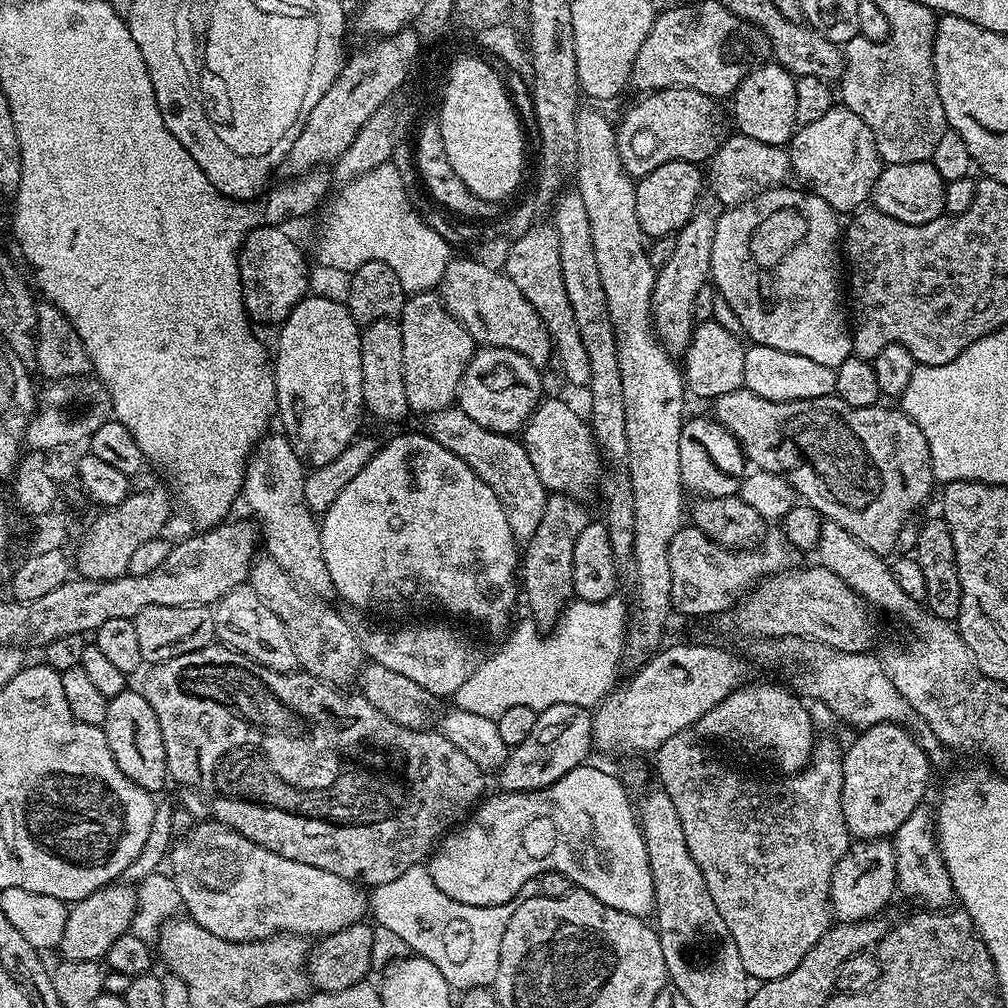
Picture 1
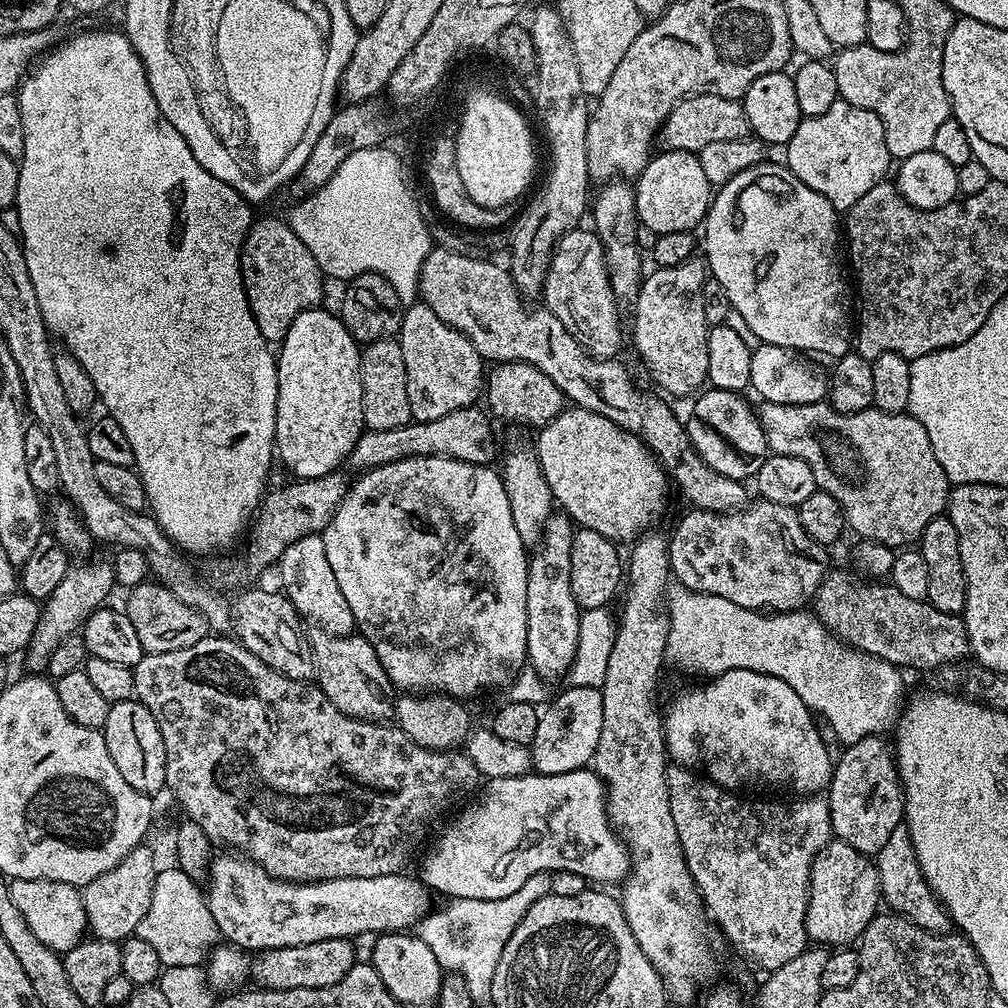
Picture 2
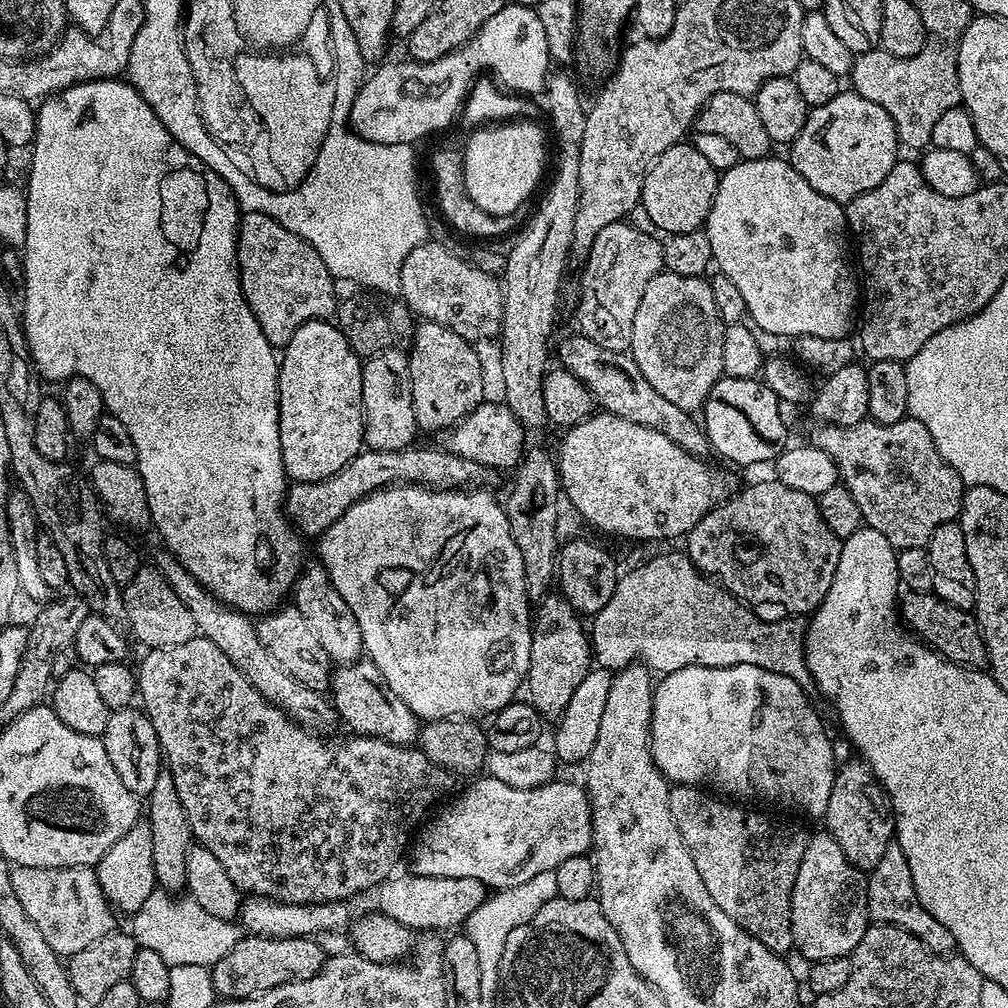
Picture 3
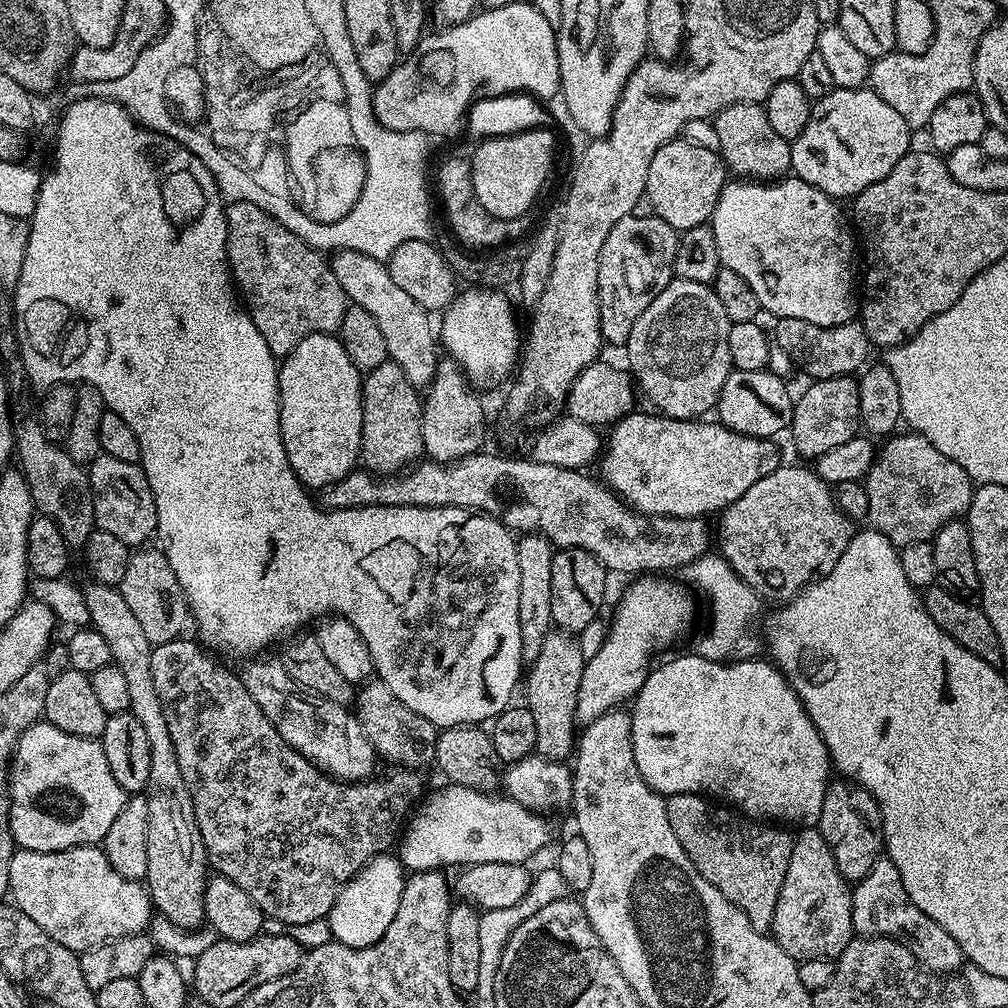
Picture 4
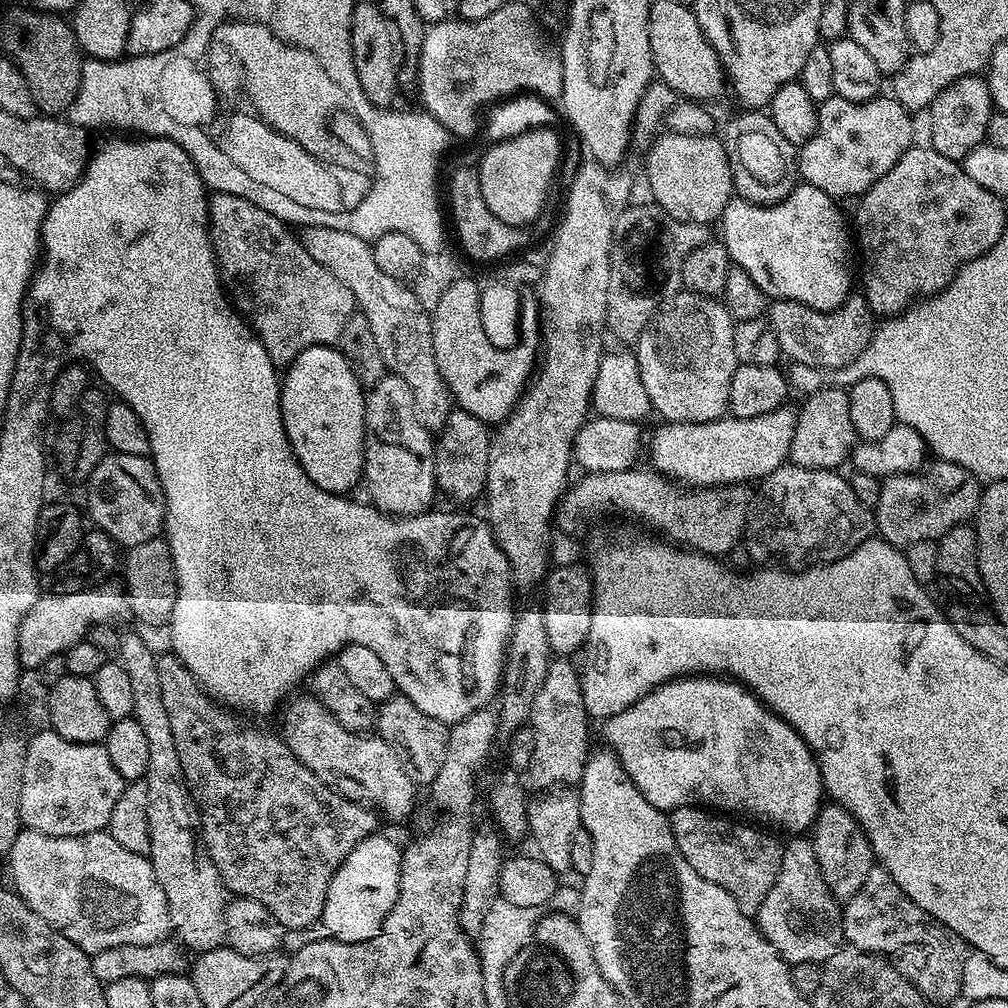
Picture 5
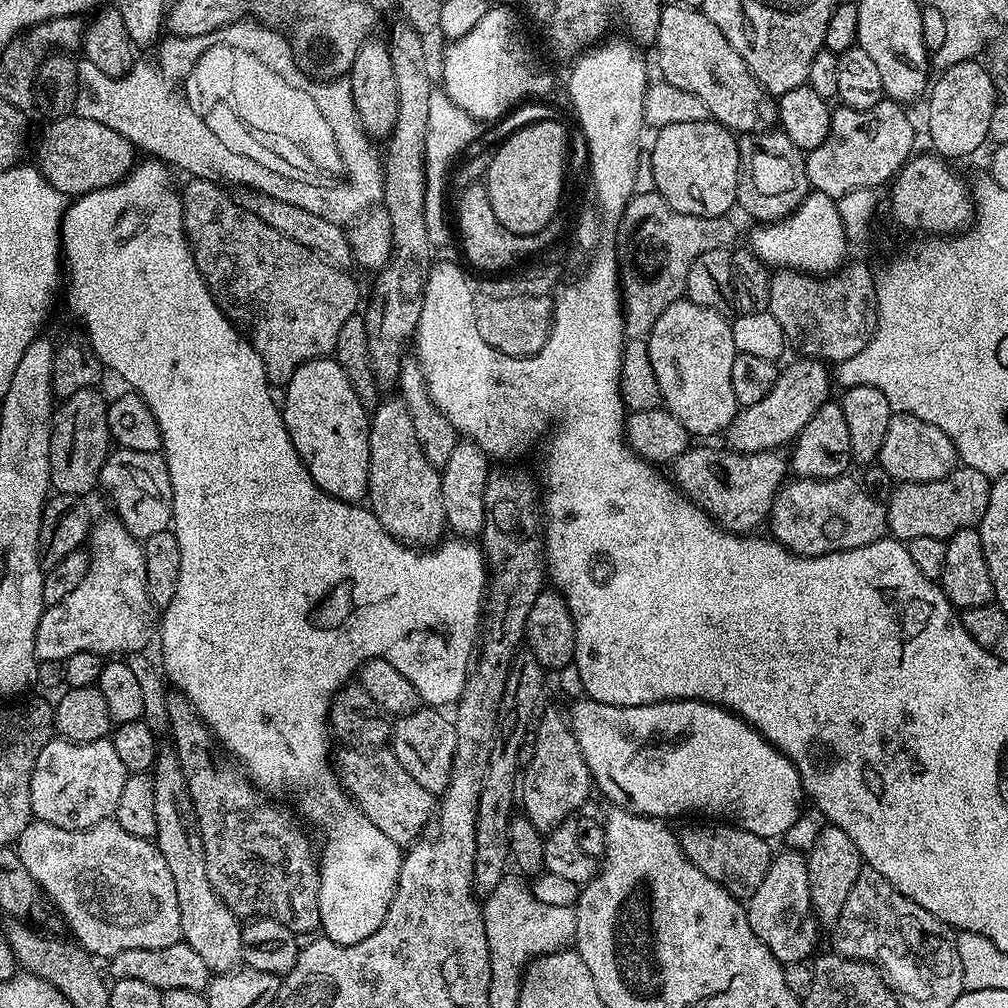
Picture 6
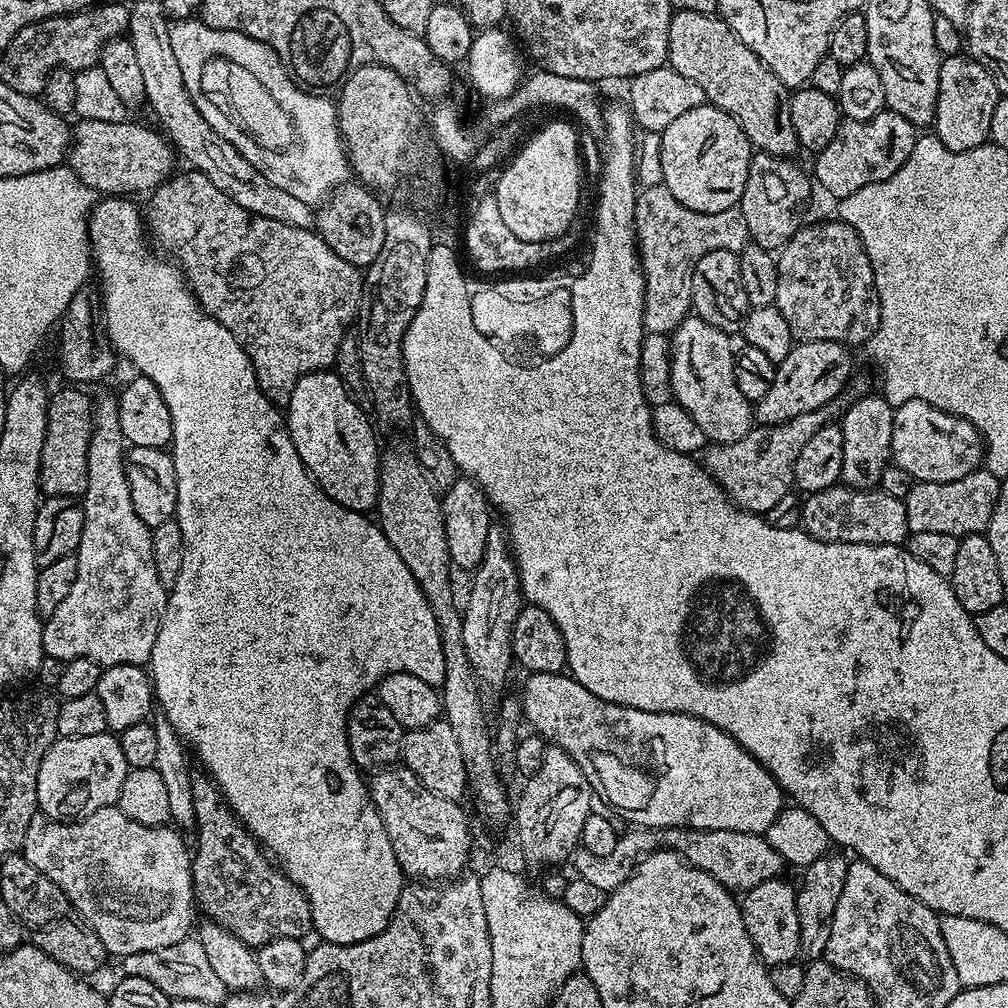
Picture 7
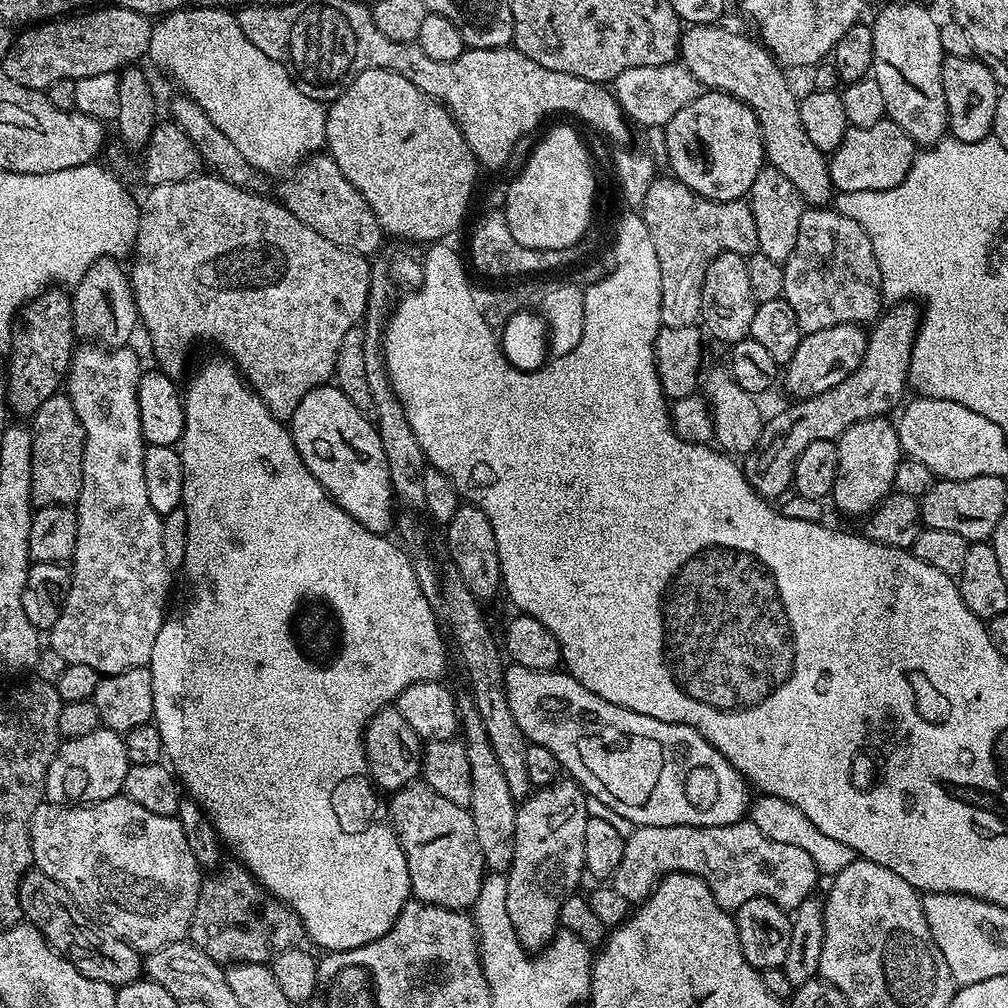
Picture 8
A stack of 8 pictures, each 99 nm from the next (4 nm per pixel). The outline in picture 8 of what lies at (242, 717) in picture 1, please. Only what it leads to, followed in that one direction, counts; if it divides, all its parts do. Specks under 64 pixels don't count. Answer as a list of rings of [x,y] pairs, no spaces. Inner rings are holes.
[[[228,858],[201,879],[188,936],[191,943],[220,965],[231,966],[268,964],[287,948],[303,941],[306,933],[295,910],[270,895],[243,864]]]

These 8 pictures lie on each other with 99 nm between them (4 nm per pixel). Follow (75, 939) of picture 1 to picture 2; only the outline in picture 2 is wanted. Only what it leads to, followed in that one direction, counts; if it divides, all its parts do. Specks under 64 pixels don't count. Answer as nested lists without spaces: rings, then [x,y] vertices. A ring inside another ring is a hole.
[[[147,843],[138,845],[134,850],[130,850],[130,854],[126,854],[126,858],[122,858],[122,862],[118,862],[118,866],[114,866],[114,870],[106,870],[106,874],[84,885],[82,895],[88,932],[95,939],[123,942],[135,933],[139,922],[145,917],[158,871],[156,856],[148,847]]]

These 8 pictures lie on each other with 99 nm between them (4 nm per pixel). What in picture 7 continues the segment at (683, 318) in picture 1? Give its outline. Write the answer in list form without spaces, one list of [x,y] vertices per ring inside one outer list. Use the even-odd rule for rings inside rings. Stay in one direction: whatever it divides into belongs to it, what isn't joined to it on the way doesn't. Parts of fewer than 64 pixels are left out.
[[[689,314],[676,327],[670,336],[670,378],[675,403],[684,407],[686,414],[702,426],[702,434],[713,444],[733,444],[738,438],[746,438],[746,434],[754,427],[754,408],[748,399],[738,390],[738,382],[734,382],[734,343],[729,333],[718,330],[718,326],[710,326],[702,317]]]

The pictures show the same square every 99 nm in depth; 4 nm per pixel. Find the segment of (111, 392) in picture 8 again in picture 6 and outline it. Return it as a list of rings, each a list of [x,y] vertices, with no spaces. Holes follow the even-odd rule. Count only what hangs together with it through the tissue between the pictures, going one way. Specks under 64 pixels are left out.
[[[108,514],[105,520],[97,519],[93,523],[86,544],[90,549],[86,578],[82,578],[77,588],[66,594],[62,602],[47,605],[38,622],[38,630],[34,638],[37,661],[65,660],[70,658],[70,654],[83,652],[93,652],[105,658],[116,658],[121,654],[145,651],[148,648],[148,639],[151,636],[153,639],[154,625],[158,616],[146,586],[143,543],[129,534],[124,523],[116,519],[115,515]]]

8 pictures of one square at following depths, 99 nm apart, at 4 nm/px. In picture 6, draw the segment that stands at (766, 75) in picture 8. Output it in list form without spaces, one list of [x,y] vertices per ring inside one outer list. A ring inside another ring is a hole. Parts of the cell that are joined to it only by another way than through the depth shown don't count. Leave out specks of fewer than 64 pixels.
[[[665,3],[660,12],[654,50],[656,64],[664,75],[661,76],[663,83],[698,94],[698,98],[706,102],[709,117],[729,132],[766,132],[777,127],[777,101],[772,93],[757,82],[742,54],[726,42],[726,34],[706,18],[703,10]]]

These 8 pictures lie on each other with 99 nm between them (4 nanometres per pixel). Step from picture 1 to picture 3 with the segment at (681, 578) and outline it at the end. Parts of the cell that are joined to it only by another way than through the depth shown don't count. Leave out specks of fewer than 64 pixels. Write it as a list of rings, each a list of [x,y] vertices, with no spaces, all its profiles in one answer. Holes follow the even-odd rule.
[[[769,478],[769,480],[760,480],[757,484],[750,485],[741,496],[736,496],[733,500],[732,497],[725,499],[724,503],[717,504],[716,507],[710,509],[702,518],[702,522],[698,522],[698,526],[694,526],[694,530],[688,532],[686,543],[688,543],[686,555],[699,572],[717,581],[720,587],[725,588],[731,596],[748,605],[749,610],[757,618],[772,624],[776,620],[804,618],[815,612],[816,607],[826,598],[826,594],[830,590],[830,582],[834,582],[834,570],[838,570],[842,542],[836,537],[834,530],[830,530],[830,526],[826,526],[826,522],[822,522],[822,516],[816,505],[816,497],[802,494],[802,490],[790,490],[790,486],[782,486],[780,480]]]

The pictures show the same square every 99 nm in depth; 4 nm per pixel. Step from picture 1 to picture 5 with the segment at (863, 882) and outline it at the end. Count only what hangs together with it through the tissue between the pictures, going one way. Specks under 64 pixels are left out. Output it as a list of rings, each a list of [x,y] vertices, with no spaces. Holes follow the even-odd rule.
[[[792,838],[782,848],[782,866],[770,894],[755,914],[760,933],[774,946],[774,950],[790,966],[798,962],[823,965],[845,943],[844,913],[841,901],[834,899],[832,891],[822,878],[818,854],[814,854],[811,839]]]

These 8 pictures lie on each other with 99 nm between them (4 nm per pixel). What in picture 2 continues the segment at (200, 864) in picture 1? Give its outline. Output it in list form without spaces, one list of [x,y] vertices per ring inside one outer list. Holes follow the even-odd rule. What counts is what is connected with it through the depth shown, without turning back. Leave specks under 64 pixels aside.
[[[232,850],[213,855],[206,875],[206,899],[219,935],[255,954],[282,946],[306,946],[326,938],[357,938],[367,932],[402,932],[419,925],[433,907],[429,889],[408,874],[338,878],[316,884],[275,880],[262,866]]]

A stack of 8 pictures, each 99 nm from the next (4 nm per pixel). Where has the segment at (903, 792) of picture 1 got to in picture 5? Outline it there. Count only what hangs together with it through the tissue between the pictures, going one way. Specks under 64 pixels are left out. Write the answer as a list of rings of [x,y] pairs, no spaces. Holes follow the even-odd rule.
[[[828,802],[816,815],[816,822],[810,829],[810,839],[814,854],[818,854],[822,878],[826,878],[826,886],[832,891],[834,899],[847,902],[854,898],[854,894],[862,890],[862,882],[866,882],[870,870],[874,867],[872,847],[860,823],[842,805]]]

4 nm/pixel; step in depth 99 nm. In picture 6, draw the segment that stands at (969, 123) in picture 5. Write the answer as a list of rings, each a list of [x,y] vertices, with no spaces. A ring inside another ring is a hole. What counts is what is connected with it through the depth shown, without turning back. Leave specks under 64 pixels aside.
[[[979,59],[958,62],[954,66],[943,69],[939,73],[940,77],[935,77],[930,91],[927,93],[928,100],[928,136],[932,139],[931,151],[941,158],[956,162],[959,156],[968,156],[971,152],[976,152],[983,146],[984,140],[989,139],[990,114],[994,114],[998,103],[998,93],[996,83],[992,81],[987,67]]]

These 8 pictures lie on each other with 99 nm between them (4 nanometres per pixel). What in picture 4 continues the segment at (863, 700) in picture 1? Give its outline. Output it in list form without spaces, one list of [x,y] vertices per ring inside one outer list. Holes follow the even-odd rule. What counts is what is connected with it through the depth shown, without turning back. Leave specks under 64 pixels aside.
[[[709,550],[696,559],[694,563],[687,564],[682,570],[682,576],[685,576],[683,579],[697,593],[700,591],[708,599],[708,629],[697,638],[696,648],[694,648],[695,655],[707,660],[722,660],[725,662],[731,662],[737,658],[755,657],[759,653],[756,651],[759,650],[760,644],[762,648],[761,637],[760,640],[756,637],[756,619],[760,616],[760,603],[762,603],[762,600],[756,591],[733,570],[730,562],[726,562],[724,557],[715,551]]]

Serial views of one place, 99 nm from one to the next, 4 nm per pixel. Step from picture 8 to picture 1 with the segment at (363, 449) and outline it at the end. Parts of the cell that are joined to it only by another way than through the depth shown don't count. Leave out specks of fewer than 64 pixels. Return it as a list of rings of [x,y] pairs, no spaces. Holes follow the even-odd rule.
[[[309,294],[294,306],[294,310],[279,325],[280,341],[274,348],[276,374],[276,412],[283,435],[288,437],[300,459],[308,466],[334,462],[346,446],[361,435],[360,419],[365,419],[366,409],[362,398],[361,325],[348,312],[347,303],[331,300],[328,296]]]

